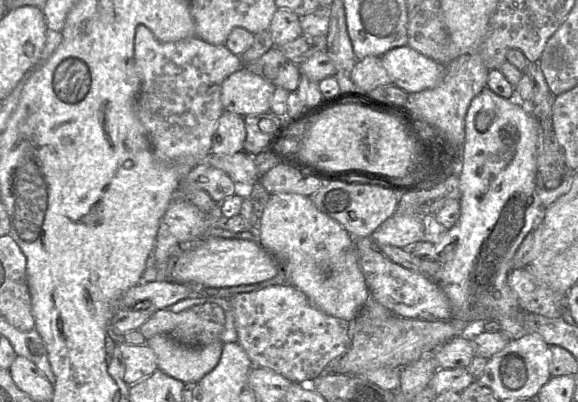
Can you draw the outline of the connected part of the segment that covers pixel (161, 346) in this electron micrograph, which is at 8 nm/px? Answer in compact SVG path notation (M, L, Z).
M157 334L147 340L154 351L159 369L183 383L200 382L219 363L224 343L192 346L168 334Z

